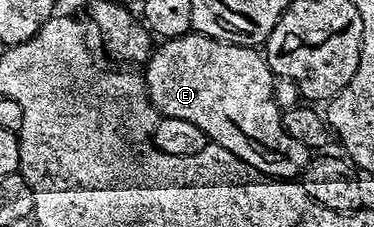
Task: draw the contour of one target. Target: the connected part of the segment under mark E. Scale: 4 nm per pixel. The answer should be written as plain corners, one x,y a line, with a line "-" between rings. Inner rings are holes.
187,34
162,40
144,65
146,94
159,117
184,118
204,130
207,141
236,154
250,168
276,180
301,177
312,149
282,129
283,109
274,101
276,77
258,48

